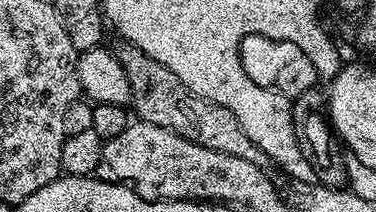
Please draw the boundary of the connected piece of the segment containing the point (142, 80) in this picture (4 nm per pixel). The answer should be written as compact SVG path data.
M121 41L119 45L120 47L115 47L114 53L118 64L122 64L122 70L126 72L126 80L130 80L130 110L139 121L158 124L158 128L170 128L170 132L178 132L178 136L182 136L202 148L214 148L214 152L242 156L242 160L250 160L250 164L258 164L262 167L269 165L270 160L266 156L266 152L262 152L262 148L258 148L254 144L254 140L250 140L250 136L246 136L246 132L242 132L242 124L238 124L238 120L234 116L234 112L230 112L230 108L222 108L210 100L192 94L186 88L186 84L182 84L182 80L178 80L178 76L174 76L174 72L170 72L170 68L158 64L158 60L150 60L150 56L146 56L146 52L142 52L142 48L126 41Z

